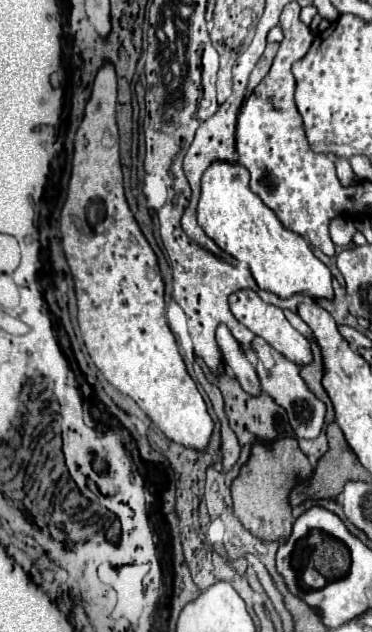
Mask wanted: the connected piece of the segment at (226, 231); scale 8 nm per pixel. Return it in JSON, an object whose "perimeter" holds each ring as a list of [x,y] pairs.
{"perimeter":[[[216,160],[202,174],[198,224],[232,258],[250,266],[256,284],[280,298],[300,292],[312,298],[332,298],[332,274],[312,254],[302,236],[282,226],[278,216],[250,192],[250,174],[236,162]]]}

